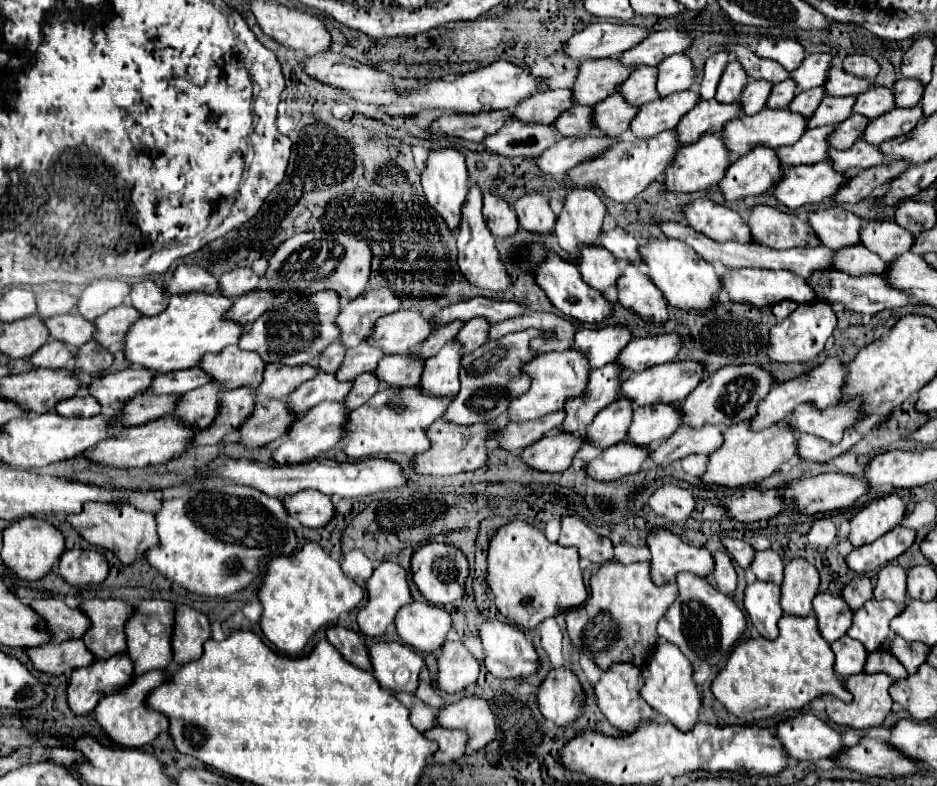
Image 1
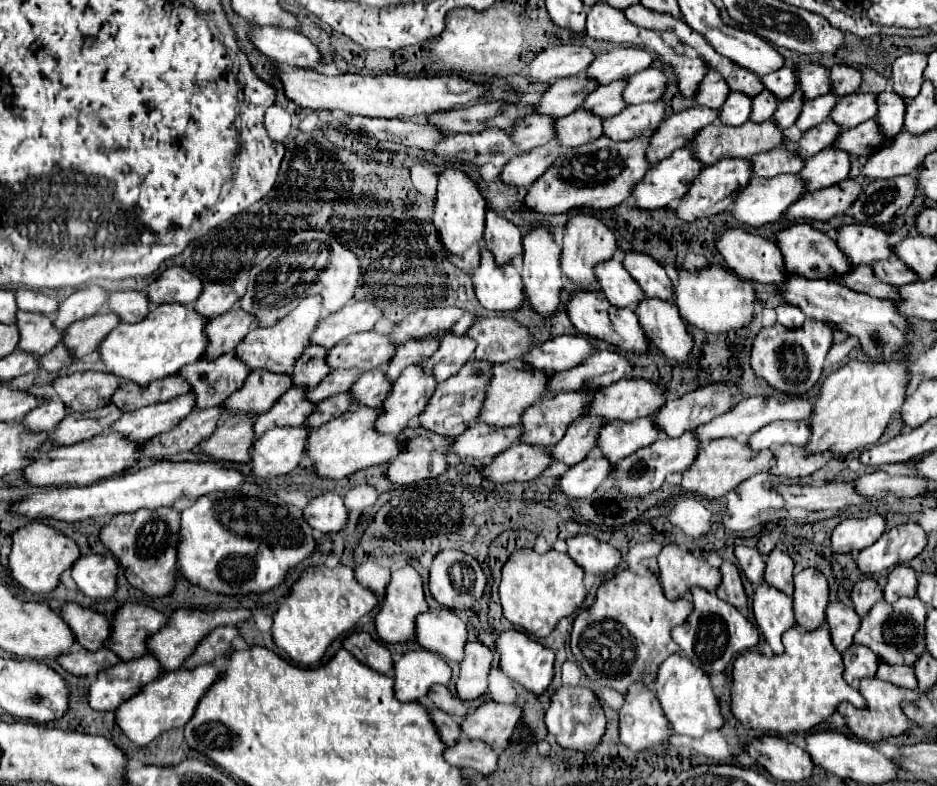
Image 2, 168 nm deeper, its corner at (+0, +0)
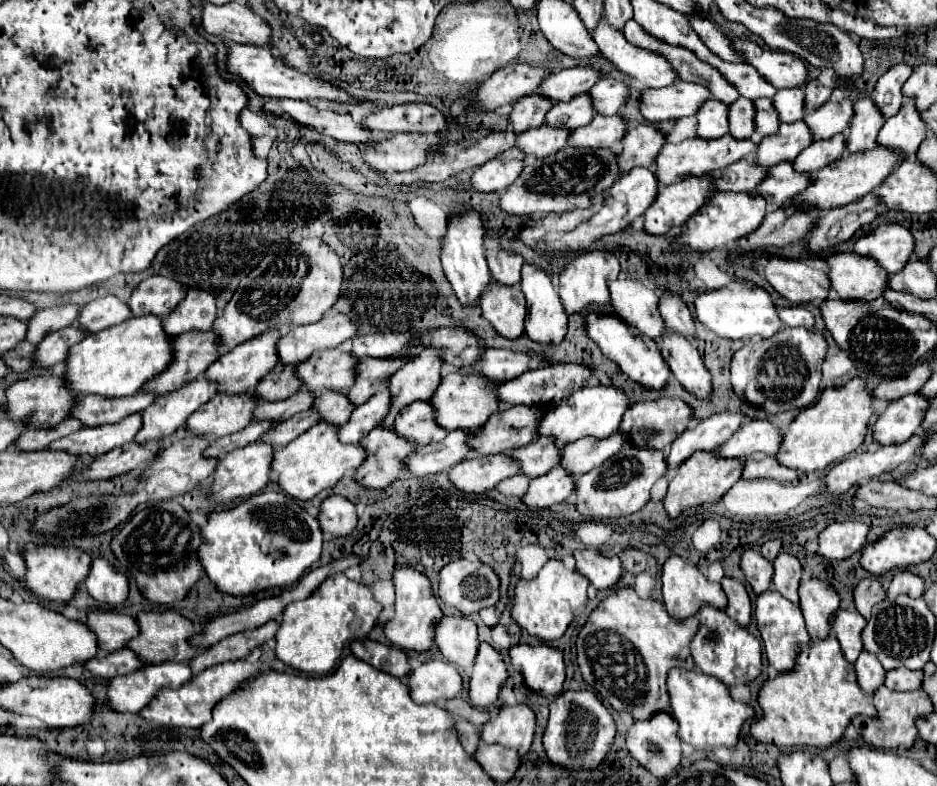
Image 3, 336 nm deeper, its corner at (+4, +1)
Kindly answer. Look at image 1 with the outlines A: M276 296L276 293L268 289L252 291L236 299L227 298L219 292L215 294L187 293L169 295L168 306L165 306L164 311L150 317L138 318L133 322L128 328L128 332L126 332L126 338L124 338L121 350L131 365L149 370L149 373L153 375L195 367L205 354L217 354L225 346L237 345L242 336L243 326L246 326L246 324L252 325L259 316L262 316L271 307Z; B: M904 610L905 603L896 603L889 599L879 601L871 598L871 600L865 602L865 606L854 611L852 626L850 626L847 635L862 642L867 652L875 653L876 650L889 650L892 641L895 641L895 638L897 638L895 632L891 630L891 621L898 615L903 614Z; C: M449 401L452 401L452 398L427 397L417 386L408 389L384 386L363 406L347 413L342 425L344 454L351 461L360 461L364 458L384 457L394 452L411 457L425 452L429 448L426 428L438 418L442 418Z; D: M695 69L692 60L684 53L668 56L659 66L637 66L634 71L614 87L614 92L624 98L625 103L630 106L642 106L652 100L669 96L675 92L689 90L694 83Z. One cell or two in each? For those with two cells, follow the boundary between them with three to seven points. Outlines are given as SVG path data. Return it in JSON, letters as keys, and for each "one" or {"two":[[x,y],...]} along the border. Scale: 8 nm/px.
{"A":{"two":[[234,299],[223,316],[242,327]]},"B":"one","C":"one","D":{"two":[[655,66],[655,89],[661,96]]}}

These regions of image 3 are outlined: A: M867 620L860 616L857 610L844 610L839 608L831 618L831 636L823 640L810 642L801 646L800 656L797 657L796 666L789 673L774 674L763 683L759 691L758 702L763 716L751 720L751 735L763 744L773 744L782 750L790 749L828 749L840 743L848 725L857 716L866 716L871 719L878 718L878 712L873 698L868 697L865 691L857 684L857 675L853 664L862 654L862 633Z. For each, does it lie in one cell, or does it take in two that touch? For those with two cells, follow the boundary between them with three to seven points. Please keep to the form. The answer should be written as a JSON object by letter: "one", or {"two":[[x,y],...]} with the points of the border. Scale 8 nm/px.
{"A":{"two":[[832,635],[839,643],[843,656],[852,664]]}}

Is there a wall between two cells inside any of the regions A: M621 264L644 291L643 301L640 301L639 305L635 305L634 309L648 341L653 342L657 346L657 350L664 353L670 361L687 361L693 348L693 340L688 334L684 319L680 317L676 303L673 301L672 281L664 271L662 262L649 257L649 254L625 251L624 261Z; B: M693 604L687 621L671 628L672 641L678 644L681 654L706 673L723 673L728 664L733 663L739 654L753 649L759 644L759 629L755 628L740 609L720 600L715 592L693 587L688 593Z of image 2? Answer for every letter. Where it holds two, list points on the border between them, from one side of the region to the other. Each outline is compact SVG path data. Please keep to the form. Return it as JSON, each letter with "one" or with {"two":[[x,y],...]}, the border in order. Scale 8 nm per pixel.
{"A":{"two":[[645,297],[656,296],[662,300],[672,301]]},"B":"one"}

